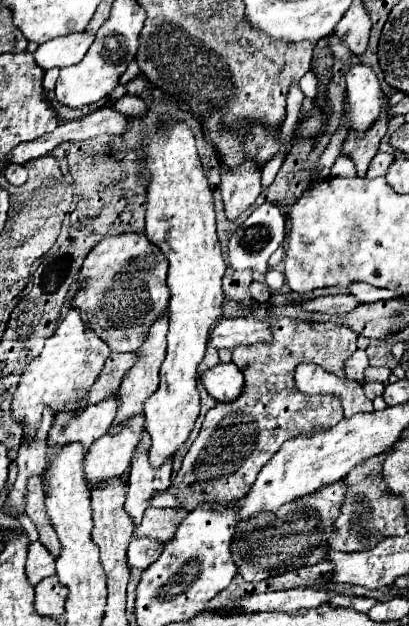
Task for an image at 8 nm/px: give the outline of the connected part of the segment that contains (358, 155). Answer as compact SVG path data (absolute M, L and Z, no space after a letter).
M380 113L380 117L376 119L376 125L372 125L372 129L364 133L364 137L356 137L356 133L348 133L342 151L356 163L358 175L362 177L366 175L366 169L372 157L378 153L380 139L386 135L386 127L388 127L388 115Z

